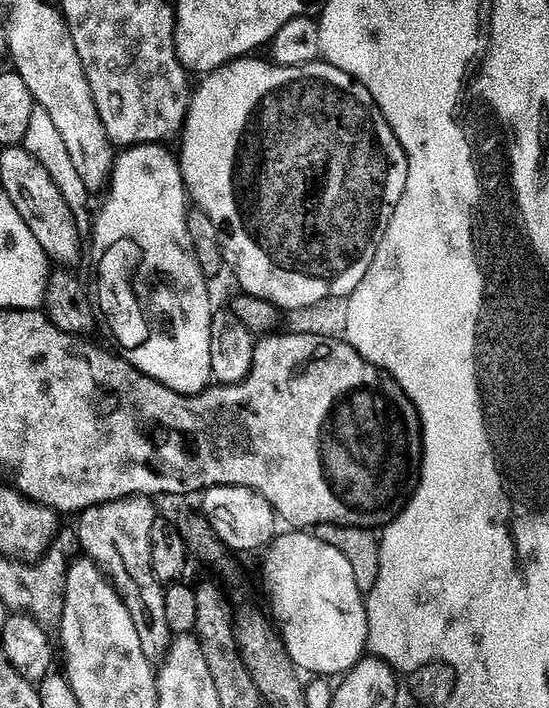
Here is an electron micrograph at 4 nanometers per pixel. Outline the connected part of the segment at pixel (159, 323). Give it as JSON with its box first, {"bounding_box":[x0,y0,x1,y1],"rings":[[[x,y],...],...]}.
{"bounding_box":[92,144,213,396],"rings":[[[133,144],[125,147],[122,154],[115,157],[112,165],[111,179],[106,185],[106,192],[109,196],[105,198],[104,205],[100,208],[100,213],[96,216],[96,225],[92,228],[92,248],[96,251],[96,256],[100,261],[96,264],[96,292],[100,295],[98,308],[104,311],[104,316],[108,319],[108,324],[112,327],[112,332],[116,335],[116,340],[121,344],[123,355],[128,363],[133,364],[140,372],[146,373],[150,378],[154,378],[159,384],[165,384],[170,390],[180,392],[183,396],[196,396],[213,383],[212,363],[210,362],[210,346],[212,345],[212,296],[208,293],[209,277],[204,275],[202,266],[198,266],[196,255],[192,253],[188,242],[188,213],[190,211],[190,197],[188,189],[184,186],[180,161],[175,155],[167,152],[164,144]]]}

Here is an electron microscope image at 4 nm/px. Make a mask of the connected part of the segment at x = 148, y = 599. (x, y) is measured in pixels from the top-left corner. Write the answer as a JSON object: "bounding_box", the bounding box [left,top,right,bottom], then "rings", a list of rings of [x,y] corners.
{"bounding_box":[79,496,174,662],"rings":[[[128,496],[124,500],[111,500],[108,504],[99,504],[93,508],[87,508],[79,513],[80,520],[80,544],[85,548],[87,559],[93,560],[111,580],[116,587],[116,593],[122,598],[130,618],[134,618],[134,630],[138,630],[138,638],[142,642],[142,650],[146,650],[146,658],[153,662],[163,661],[168,653],[174,633],[166,622],[166,602],[164,601],[165,589],[152,572],[152,531],[154,522],[158,518],[158,512],[151,499],[147,496]]]}

